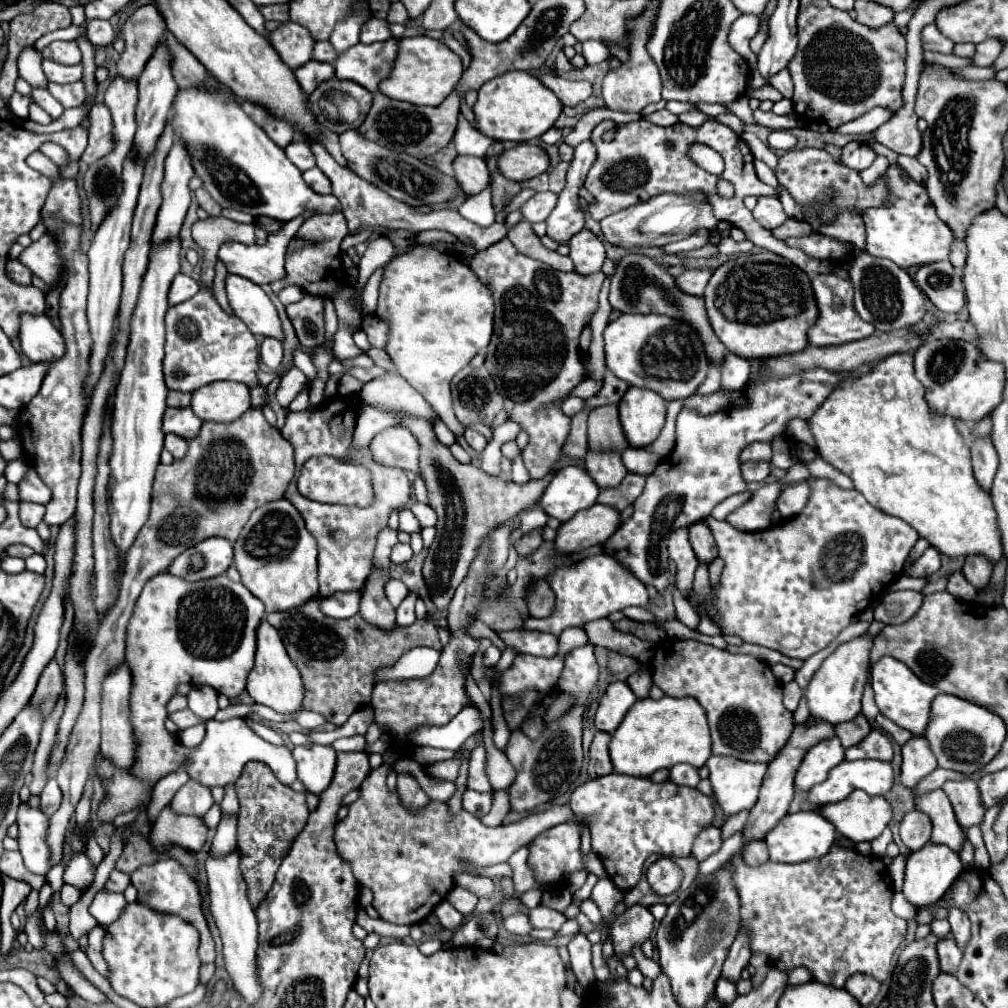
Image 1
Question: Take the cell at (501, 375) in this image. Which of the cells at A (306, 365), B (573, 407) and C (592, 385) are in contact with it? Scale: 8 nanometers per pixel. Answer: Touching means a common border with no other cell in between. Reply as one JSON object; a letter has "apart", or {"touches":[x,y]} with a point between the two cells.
{"A":"apart","B":{"touches":[561,408]},"C":{"touches":[578,384]}}

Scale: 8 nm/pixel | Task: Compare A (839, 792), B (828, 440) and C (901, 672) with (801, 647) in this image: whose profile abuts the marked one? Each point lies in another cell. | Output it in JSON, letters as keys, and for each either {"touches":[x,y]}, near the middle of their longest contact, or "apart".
{"A":"apart","B":{"touches":[886,513]},"C":"apart"}

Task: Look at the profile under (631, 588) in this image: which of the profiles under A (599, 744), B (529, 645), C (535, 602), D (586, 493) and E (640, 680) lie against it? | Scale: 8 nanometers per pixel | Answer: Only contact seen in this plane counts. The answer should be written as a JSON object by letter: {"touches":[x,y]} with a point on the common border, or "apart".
{"A":"apart","B":{"touches":[539,632]},"C":{"touches":[554,603]},"D":"apart","E":"apart"}

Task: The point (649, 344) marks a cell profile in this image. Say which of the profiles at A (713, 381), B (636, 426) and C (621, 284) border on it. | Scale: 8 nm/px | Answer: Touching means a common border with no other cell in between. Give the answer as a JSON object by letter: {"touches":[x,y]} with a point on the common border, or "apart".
{"A":{"touches":[705,377]},"B":{"touches":[651,390]},"C":{"touches":[676,319]}}

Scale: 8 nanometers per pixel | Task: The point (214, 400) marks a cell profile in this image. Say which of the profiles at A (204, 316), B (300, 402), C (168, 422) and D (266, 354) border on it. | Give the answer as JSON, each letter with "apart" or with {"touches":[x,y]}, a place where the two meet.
{"A":{"touches":[223,379]},"B":"apart","C":{"touches":[196,414]},"D":"apart"}

